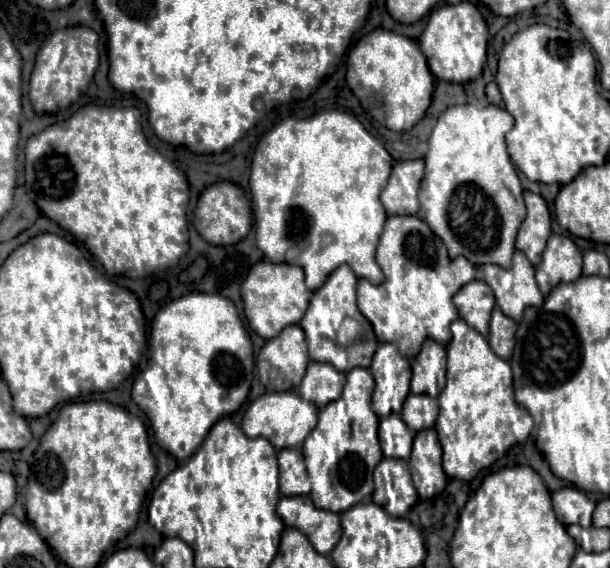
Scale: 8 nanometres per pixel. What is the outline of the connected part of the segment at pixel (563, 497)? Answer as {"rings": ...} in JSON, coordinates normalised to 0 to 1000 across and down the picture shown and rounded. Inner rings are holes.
{"rings":[[[925,857],[905,868],[905,893],[911,903],[911,914],[925,924],[948,921],[954,928],[970,924],[970,900],[974,886],[964,879],[964,871],[944,857]]]}

